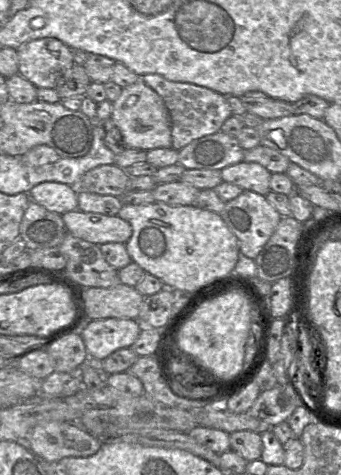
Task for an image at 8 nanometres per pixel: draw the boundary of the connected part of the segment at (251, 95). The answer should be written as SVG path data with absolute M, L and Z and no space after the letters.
M248 92L239 97L249 113L261 119L276 119L295 113L293 103L271 98L262 92Z

